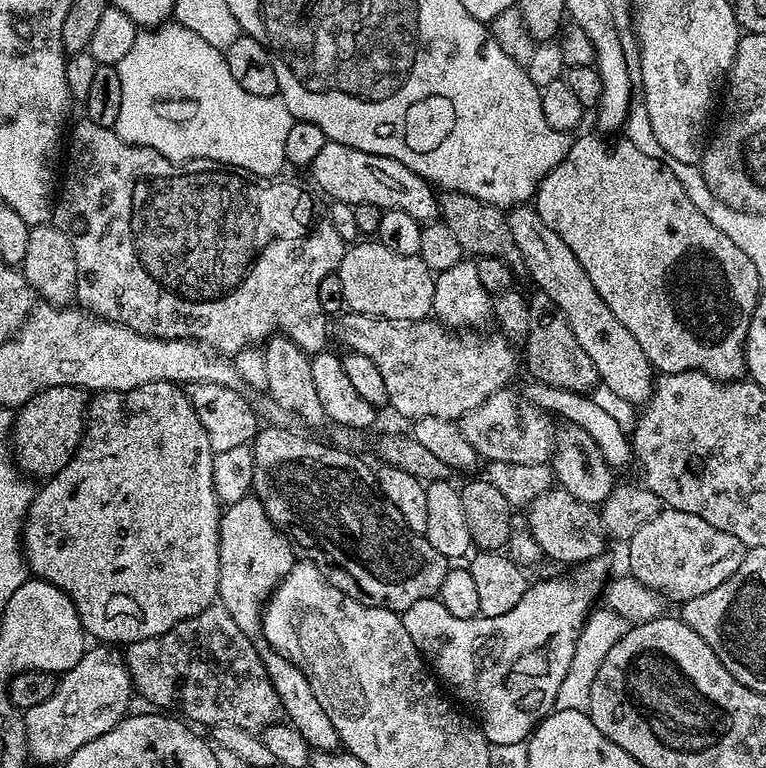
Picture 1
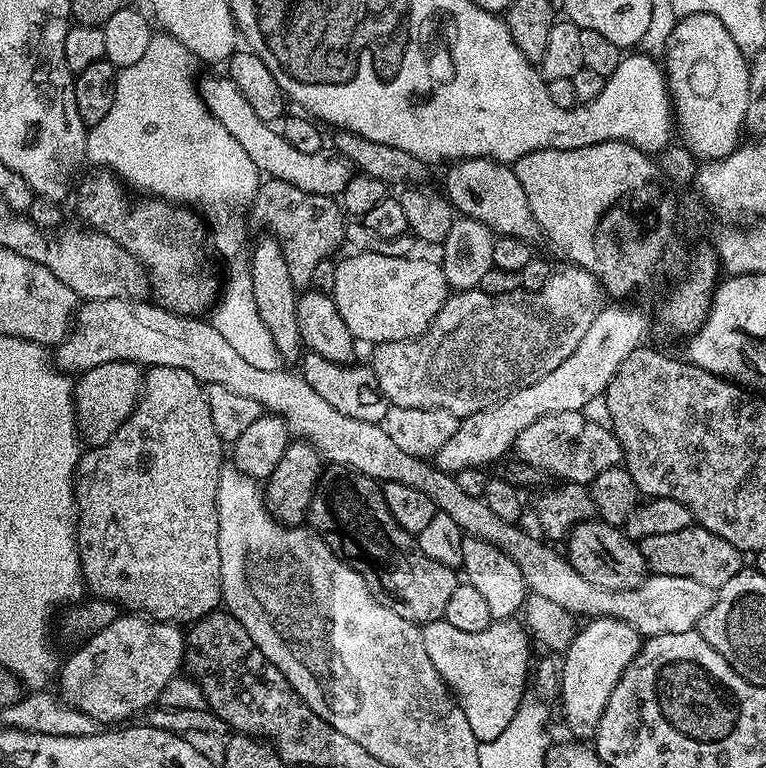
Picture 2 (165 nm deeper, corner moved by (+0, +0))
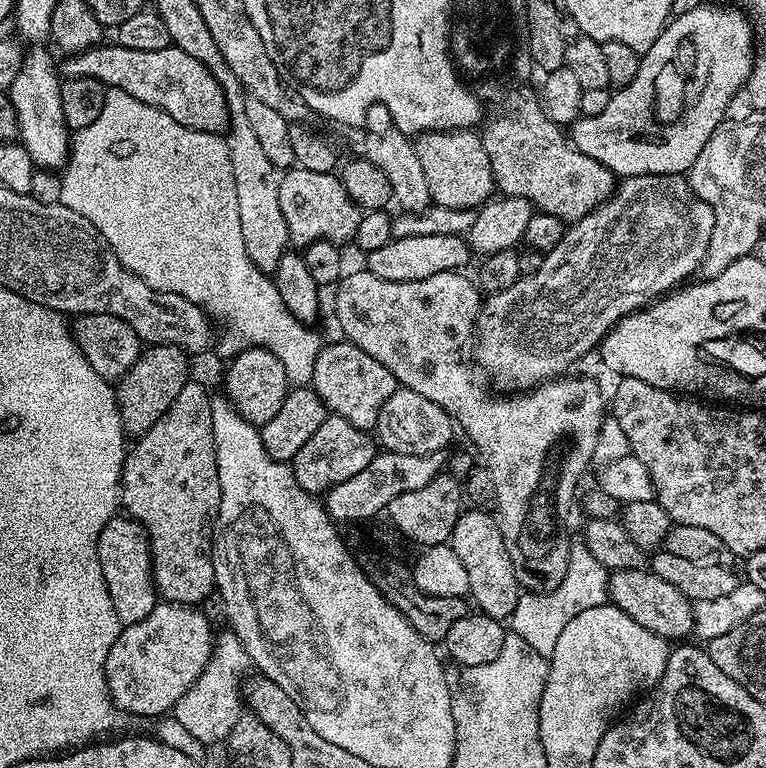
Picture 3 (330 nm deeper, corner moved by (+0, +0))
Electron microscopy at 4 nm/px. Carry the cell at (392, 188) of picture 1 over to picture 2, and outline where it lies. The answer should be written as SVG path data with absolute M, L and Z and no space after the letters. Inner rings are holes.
M226 76L208 78L203 83L200 82L198 87L204 104L211 110L212 116L222 122L231 136L246 150L246 154L250 155L250 160L254 162L256 168L269 179L284 181L288 185L297 186L298 190L306 190L307 193L333 198L344 192L345 186L352 180L354 168L344 156L336 152L306 155L294 150L286 142L283 133L277 129L275 132L273 125L258 118L258 114L254 113L246 98L242 97L232 80Z

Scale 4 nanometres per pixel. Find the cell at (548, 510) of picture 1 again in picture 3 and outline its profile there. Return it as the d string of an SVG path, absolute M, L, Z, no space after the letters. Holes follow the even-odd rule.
M650 570L613 571L608 577L608 588L611 603L630 614L638 626L646 626L646 630L658 634L666 642L680 642L693 635L693 605L677 588L670 586L670 582L658 578Z

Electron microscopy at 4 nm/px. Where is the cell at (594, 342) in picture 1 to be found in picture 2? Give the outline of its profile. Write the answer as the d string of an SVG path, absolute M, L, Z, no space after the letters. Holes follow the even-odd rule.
M481 158L462 160L451 165L448 172L446 198L461 217L482 222L493 233L513 236L519 240L531 241L532 236L541 235L540 224L530 210L526 190L518 182L515 167L499 160Z

